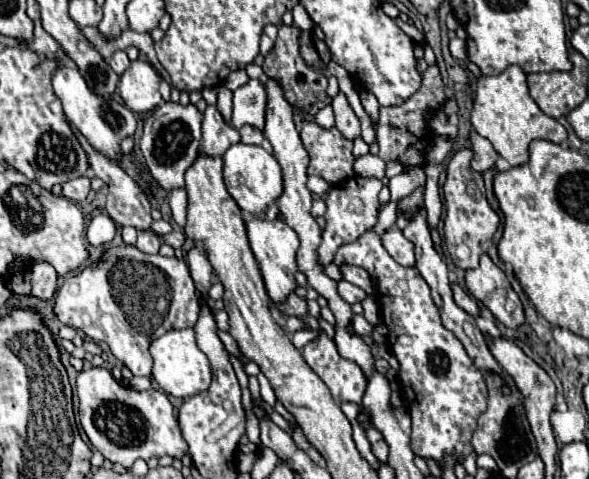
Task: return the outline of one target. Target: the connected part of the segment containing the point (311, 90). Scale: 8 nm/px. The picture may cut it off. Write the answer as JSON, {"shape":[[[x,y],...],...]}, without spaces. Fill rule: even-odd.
{"shape":[[[279,25],[279,33],[275,39],[273,49],[269,51],[269,55],[265,57],[263,63],[263,71],[267,77],[277,79],[283,85],[285,97],[291,105],[301,107],[303,111],[315,115],[319,109],[323,109],[327,103],[331,103],[331,97],[327,95],[327,75],[323,73],[323,69],[317,69],[313,65],[305,65],[305,59],[301,57],[301,29],[297,25]]]}

